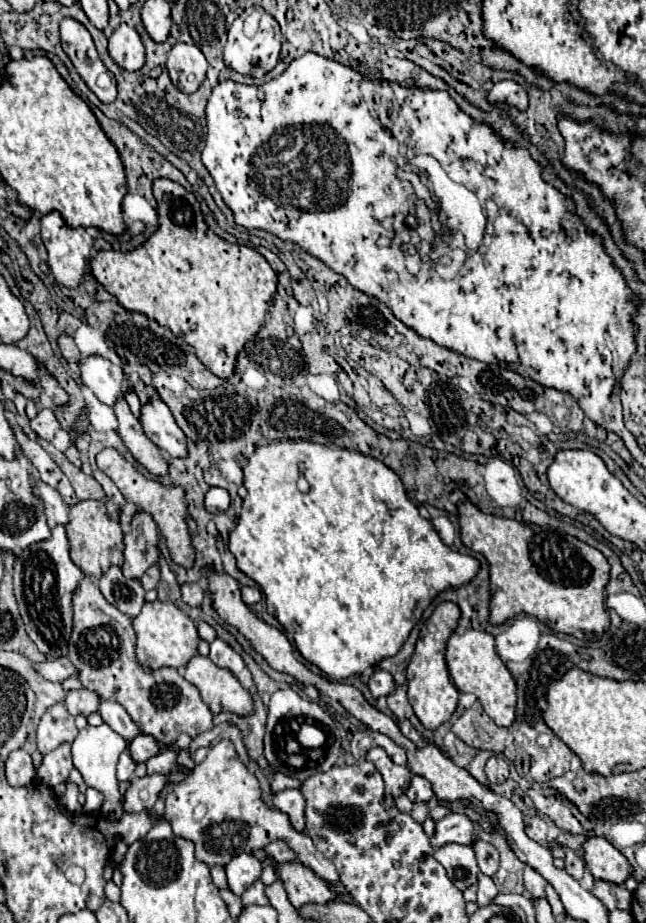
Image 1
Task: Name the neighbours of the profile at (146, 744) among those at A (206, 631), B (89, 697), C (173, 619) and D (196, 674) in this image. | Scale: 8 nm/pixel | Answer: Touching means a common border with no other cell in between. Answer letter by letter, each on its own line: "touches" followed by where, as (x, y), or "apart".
A: apart
B: apart
C: apart
D: apart

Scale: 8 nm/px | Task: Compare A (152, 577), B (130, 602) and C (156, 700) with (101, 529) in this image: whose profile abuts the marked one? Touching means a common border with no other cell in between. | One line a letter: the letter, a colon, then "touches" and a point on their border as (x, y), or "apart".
A: apart
B: touches (107, 569)
C: touches (90, 576)

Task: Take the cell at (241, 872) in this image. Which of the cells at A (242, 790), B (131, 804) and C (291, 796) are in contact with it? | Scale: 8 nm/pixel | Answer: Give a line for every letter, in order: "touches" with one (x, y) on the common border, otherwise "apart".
A: touches (236, 856)
B: apart
C: apart

